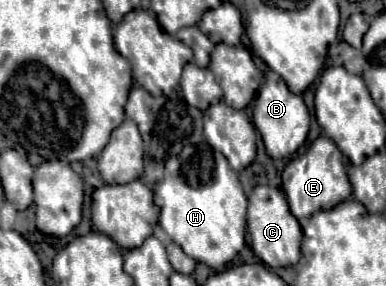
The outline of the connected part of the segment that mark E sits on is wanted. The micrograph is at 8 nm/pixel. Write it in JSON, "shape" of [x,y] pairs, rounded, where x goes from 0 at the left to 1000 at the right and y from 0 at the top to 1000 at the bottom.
{"shape":[[[845,476],[819,483],[785,535],[746,566],[731,601],[731,657],[741,671],[751,738],[767,762],[798,762],[824,734],[850,734],[876,706],[902,699],[912,678],[912,657],[886,573],[886,538],[876,510]]]}

